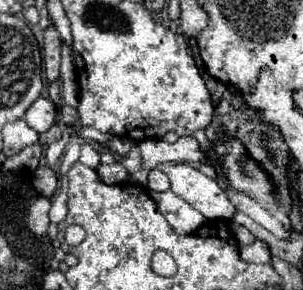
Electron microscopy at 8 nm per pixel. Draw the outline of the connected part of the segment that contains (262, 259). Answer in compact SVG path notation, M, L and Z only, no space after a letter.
M253 242L251 246L245 246L245 248L239 248L239 256L241 260L245 262L251 262L251 264L267 264L269 262L269 252L267 252L267 246L263 242Z

